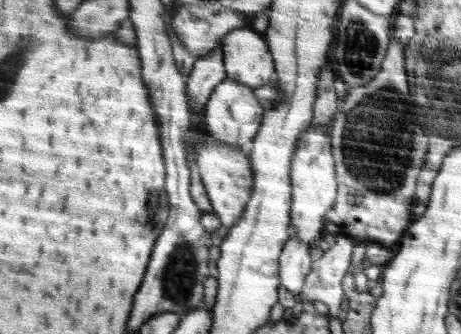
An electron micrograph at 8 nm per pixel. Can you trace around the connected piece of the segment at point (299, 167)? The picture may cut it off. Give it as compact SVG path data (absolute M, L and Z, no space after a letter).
M312 121L308 130L301 135L299 147L292 160L292 208L291 229L295 230L296 240L309 246L317 244L317 238L323 232L325 216L328 216L331 206L335 204L337 181L335 160L331 154L330 126Z

